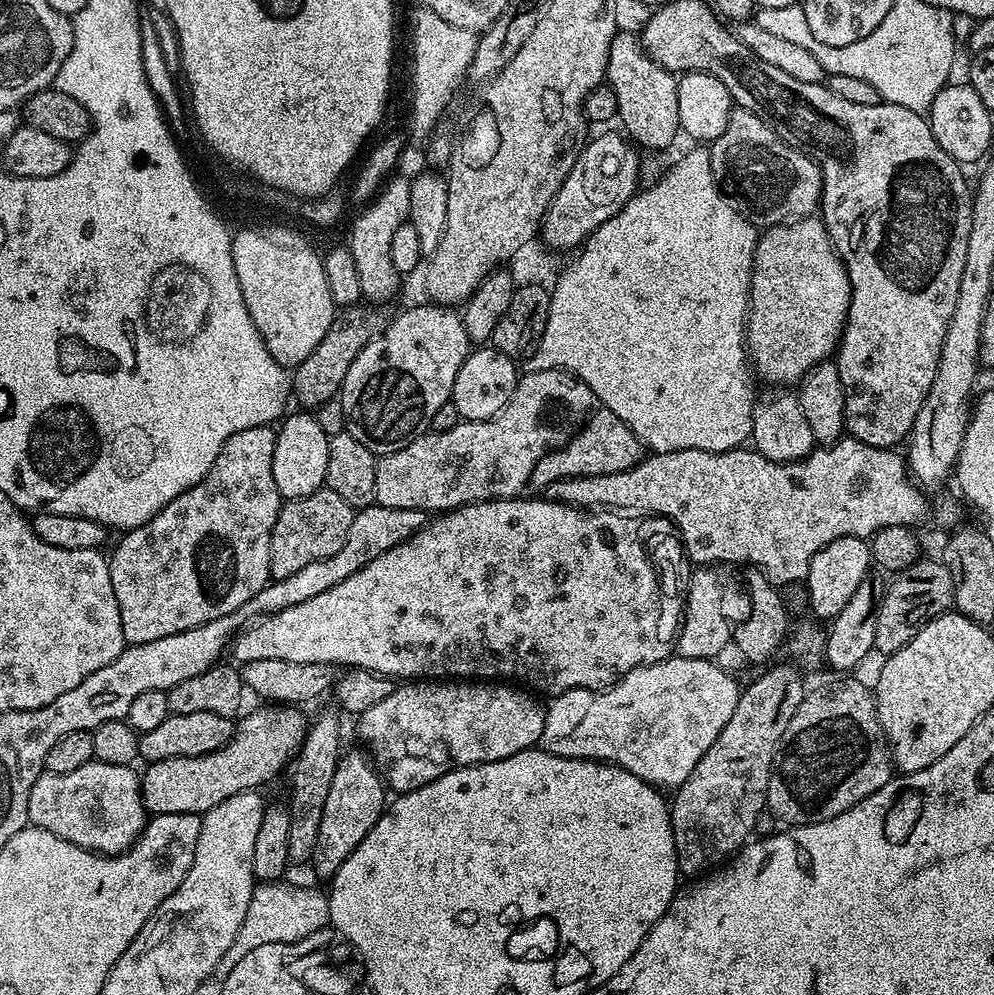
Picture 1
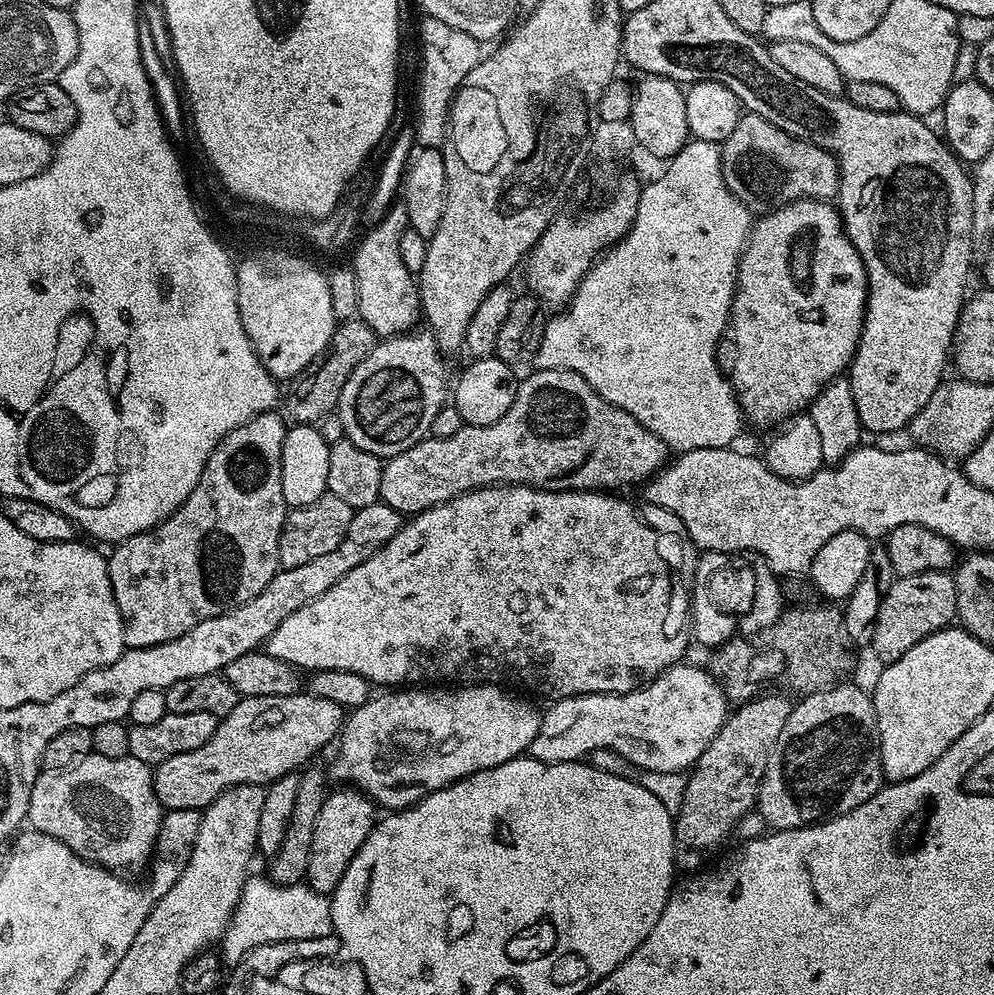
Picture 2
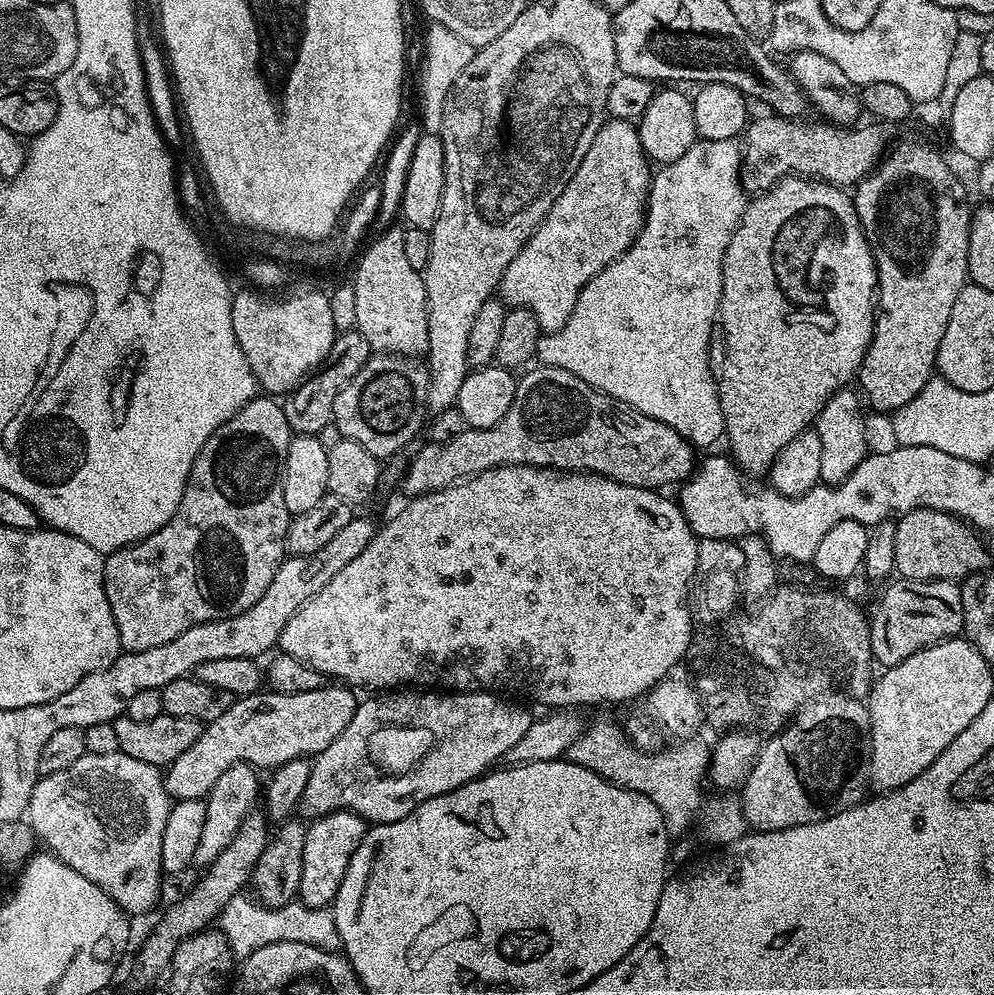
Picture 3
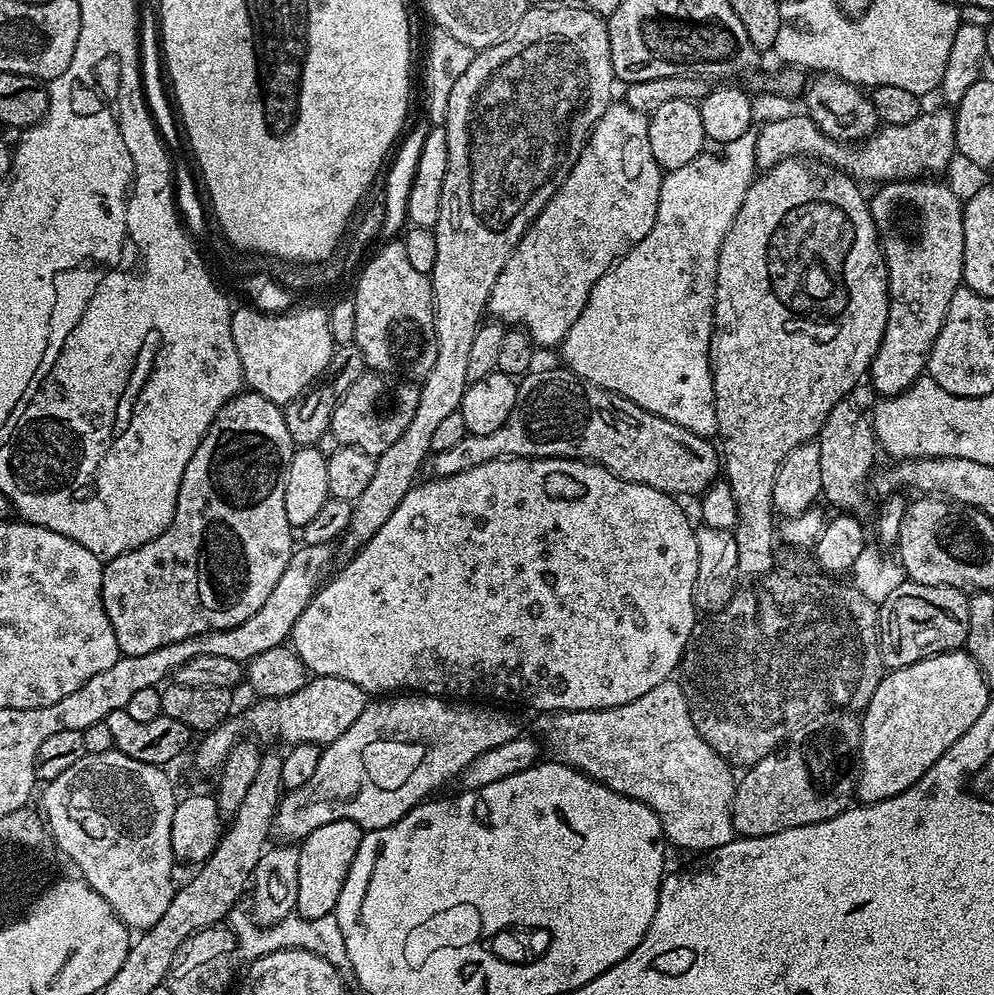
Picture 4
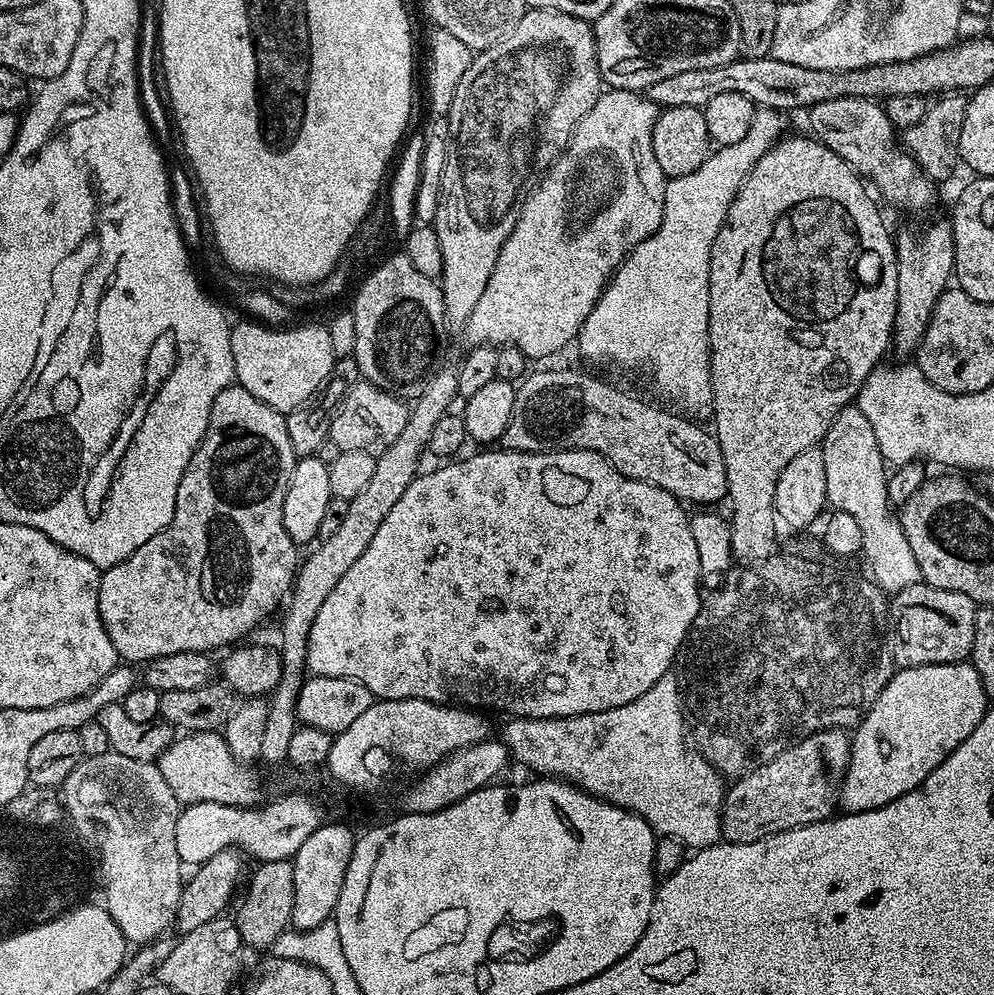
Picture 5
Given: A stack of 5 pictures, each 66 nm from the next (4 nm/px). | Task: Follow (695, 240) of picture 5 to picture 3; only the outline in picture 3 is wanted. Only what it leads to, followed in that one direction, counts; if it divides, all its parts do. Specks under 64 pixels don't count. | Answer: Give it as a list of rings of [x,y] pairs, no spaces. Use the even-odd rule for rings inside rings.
[[[697,139],[694,146],[690,146],[690,150],[686,150],[686,154],[682,154],[682,158],[678,158],[678,162],[670,162],[663,165],[653,175],[652,187],[648,189],[648,203],[646,205],[646,211],[644,214],[644,225],[642,230],[638,234],[638,238],[627,248],[625,252],[619,256],[610,266],[606,266],[606,270],[602,270],[598,275],[594,277],[582,290],[582,294],[578,294],[578,302],[574,302],[574,314],[570,314],[570,318],[566,318],[566,326],[562,326],[560,332],[550,332],[540,337],[540,345],[536,348],[535,359],[539,361],[541,365],[549,368],[561,368],[566,370],[570,374],[574,374],[578,378],[582,378],[582,382],[586,382],[592,388],[598,389],[600,392],[605,392],[610,398],[614,398],[618,402],[622,402],[626,406],[630,406],[634,410],[638,410],[642,414],[646,414],[650,418],[654,418],[658,422],[666,422],[666,426],[670,426],[674,430],[678,430],[678,434],[682,434],[682,438],[686,438],[693,444],[693,446],[701,446],[700,444],[712,444],[716,439],[721,439],[724,436],[724,415],[722,414],[722,406],[720,405],[720,399],[718,398],[718,390],[716,389],[716,383],[712,377],[712,371],[710,370],[710,362],[708,361],[708,346],[712,343],[714,335],[714,329],[718,324],[718,317],[720,314],[720,299],[722,298],[722,262],[724,261],[724,255],[726,254],[726,246],[730,242],[730,238],[734,234],[734,230],[740,224],[740,219],[744,213],[746,207],[746,193],[744,186],[740,182],[740,157],[742,155],[742,148],[736,140],[702,140]]]

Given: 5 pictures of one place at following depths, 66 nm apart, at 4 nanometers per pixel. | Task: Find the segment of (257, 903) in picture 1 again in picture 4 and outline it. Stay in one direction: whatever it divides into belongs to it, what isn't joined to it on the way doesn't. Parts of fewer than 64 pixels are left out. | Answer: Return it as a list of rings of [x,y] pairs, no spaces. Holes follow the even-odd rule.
[[[237,906],[228,913],[226,924],[236,936],[237,950],[245,961],[251,962],[278,950],[310,950],[310,954],[318,954],[318,958],[326,958],[330,966],[339,970],[341,976],[352,976],[350,954],[346,954],[346,941],[342,939],[342,926],[338,926],[335,914],[322,918],[302,918],[295,914],[282,918],[278,922],[261,926],[243,907]]]

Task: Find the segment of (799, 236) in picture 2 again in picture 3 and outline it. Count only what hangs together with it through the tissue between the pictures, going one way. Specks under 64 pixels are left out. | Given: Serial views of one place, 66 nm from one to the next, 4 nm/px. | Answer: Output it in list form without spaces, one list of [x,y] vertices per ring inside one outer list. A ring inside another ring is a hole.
[[[798,175],[785,176],[783,180],[774,185],[774,187],[768,189],[767,192],[757,195],[756,200],[747,205],[740,219],[739,226],[734,230],[734,234],[730,238],[730,242],[726,246],[726,254],[724,255],[724,261],[722,262],[722,298],[720,299],[720,314],[718,317],[718,334],[713,335],[712,343],[708,346],[708,361],[710,362],[710,370],[712,371],[712,377],[716,383],[716,389],[718,390],[718,398],[720,399],[720,405],[722,406],[722,414],[724,415],[724,436],[726,440],[732,443],[732,452],[730,451],[731,459],[736,461],[737,468],[744,473],[745,477],[753,478],[752,476],[763,477],[772,468],[774,458],[778,458],[778,454],[782,450],[782,446],[786,446],[786,442],[794,442],[794,438],[798,438],[798,434],[809,431],[816,423],[816,414],[822,410],[822,406],[826,406],[826,402],[831,398],[839,388],[849,387],[857,379],[860,367],[864,361],[864,355],[866,350],[870,346],[872,341],[872,335],[874,334],[874,326],[876,325],[876,306],[878,303],[878,289],[876,286],[876,263],[872,257],[872,245],[868,243],[866,234],[862,230],[860,225],[860,219],[856,213],[856,206],[851,195],[848,196],[843,187],[835,184],[828,184],[824,180],[817,180],[815,178],[805,178]]]

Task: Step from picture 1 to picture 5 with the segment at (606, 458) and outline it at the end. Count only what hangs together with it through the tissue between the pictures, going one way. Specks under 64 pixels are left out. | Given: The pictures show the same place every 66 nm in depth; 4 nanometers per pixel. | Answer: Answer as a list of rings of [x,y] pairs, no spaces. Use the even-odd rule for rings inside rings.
[[[548,368],[545,372],[534,372],[519,381],[514,414],[510,414],[510,426],[504,431],[502,444],[505,449],[514,452],[550,452],[565,448],[590,450],[607,458],[626,478],[658,486],[688,506],[716,504],[727,497],[726,462],[722,458],[722,450],[715,435],[709,429],[707,432],[699,428],[695,419],[655,408],[652,404],[643,404],[638,397],[588,372],[575,372],[572,368]]]

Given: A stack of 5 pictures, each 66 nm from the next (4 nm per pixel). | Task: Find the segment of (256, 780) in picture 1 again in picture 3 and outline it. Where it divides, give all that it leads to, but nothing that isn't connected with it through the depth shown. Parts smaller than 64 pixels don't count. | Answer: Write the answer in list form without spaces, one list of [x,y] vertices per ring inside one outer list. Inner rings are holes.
[[[325,682],[318,690],[261,690],[233,699],[230,710],[207,721],[198,742],[167,765],[164,785],[169,797],[176,802],[204,800],[214,782],[218,782],[232,764],[251,764],[257,770],[271,770],[299,756],[314,758],[326,750],[326,746],[346,730],[350,718],[354,718],[358,703],[355,694],[343,683]]]

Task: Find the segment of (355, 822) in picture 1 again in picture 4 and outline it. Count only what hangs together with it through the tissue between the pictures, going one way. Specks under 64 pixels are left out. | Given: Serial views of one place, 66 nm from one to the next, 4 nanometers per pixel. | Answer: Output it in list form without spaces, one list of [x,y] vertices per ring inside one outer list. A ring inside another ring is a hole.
[[[339,820],[326,822],[326,826],[318,826],[314,834],[299,841],[298,902],[294,909],[295,915],[302,918],[322,918],[335,913],[338,894],[342,894],[346,874],[350,874],[354,854],[358,854],[358,846],[364,834],[364,829],[354,822]]]

